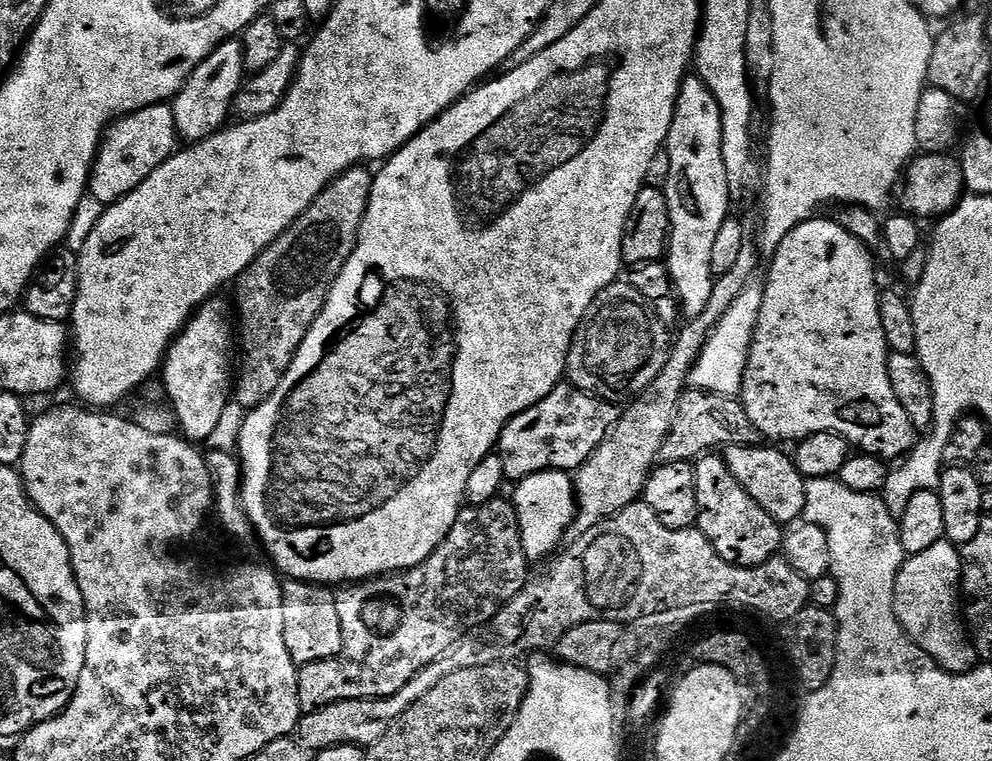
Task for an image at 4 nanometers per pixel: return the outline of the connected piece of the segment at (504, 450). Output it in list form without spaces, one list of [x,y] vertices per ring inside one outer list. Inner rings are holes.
[[[568,386],[556,387],[549,396],[539,400],[534,407],[527,408],[522,414],[515,416],[510,423],[505,424],[498,445],[498,455],[504,467],[505,477],[509,481],[519,482],[539,472],[575,473],[594,454],[595,448],[606,438],[617,419],[618,412],[613,405],[597,400],[595,396],[588,396],[585,392],[577,392]]]

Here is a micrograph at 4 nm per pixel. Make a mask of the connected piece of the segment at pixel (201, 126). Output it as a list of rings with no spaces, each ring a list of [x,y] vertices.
[[[233,38],[220,44],[192,71],[192,75],[188,77],[188,83],[174,97],[172,104],[176,130],[181,141],[206,140],[208,137],[216,135],[229,123],[228,108],[230,112],[236,97],[240,95],[246,84],[244,63],[246,63],[246,57],[243,43],[239,39]]]

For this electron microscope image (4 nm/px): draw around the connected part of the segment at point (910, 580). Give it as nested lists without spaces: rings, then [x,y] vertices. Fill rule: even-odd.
[[[941,538],[930,549],[905,561],[895,582],[893,600],[893,609],[909,637],[933,656],[942,669],[951,673],[968,672],[974,666],[974,652],[966,641],[958,613],[957,588],[962,564],[957,545]],[[904,614],[909,616],[904,617]]]

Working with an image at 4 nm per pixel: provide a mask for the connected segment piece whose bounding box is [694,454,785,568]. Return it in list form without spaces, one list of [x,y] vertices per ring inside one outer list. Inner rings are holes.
[[[707,454],[697,459],[694,464],[694,483],[696,486],[695,527],[704,524],[700,531],[706,538],[712,536],[709,542],[716,540],[713,548],[718,555],[724,552],[722,559],[728,556],[725,560],[727,564],[740,560],[738,567],[760,568],[781,551],[785,533],[776,536],[777,528],[772,528],[775,518],[768,520],[771,514],[764,516],[766,510],[728,472],[723,455]]]

